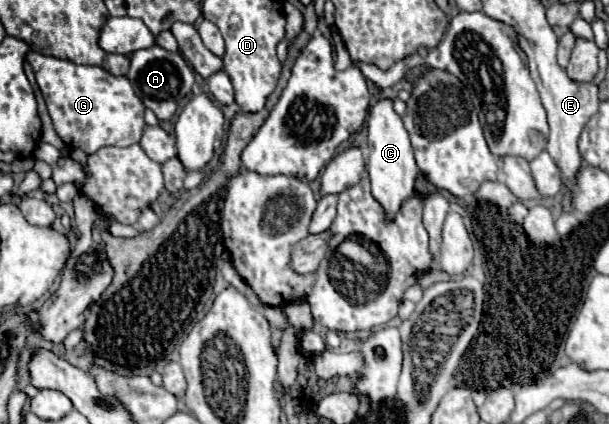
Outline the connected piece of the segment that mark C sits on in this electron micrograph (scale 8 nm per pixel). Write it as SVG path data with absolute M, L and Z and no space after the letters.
M379 99L369 109L367 129L369 129L367 173L369 173L369 179L371 179L371 193L381 203L387 221L393 221L393 217L401 209L403 201L415 195L415 181L417 181L419 169L415 165L413 147L411 147L411 141L409 141L409 135L403 127L401 117L393 111L391 99Z

